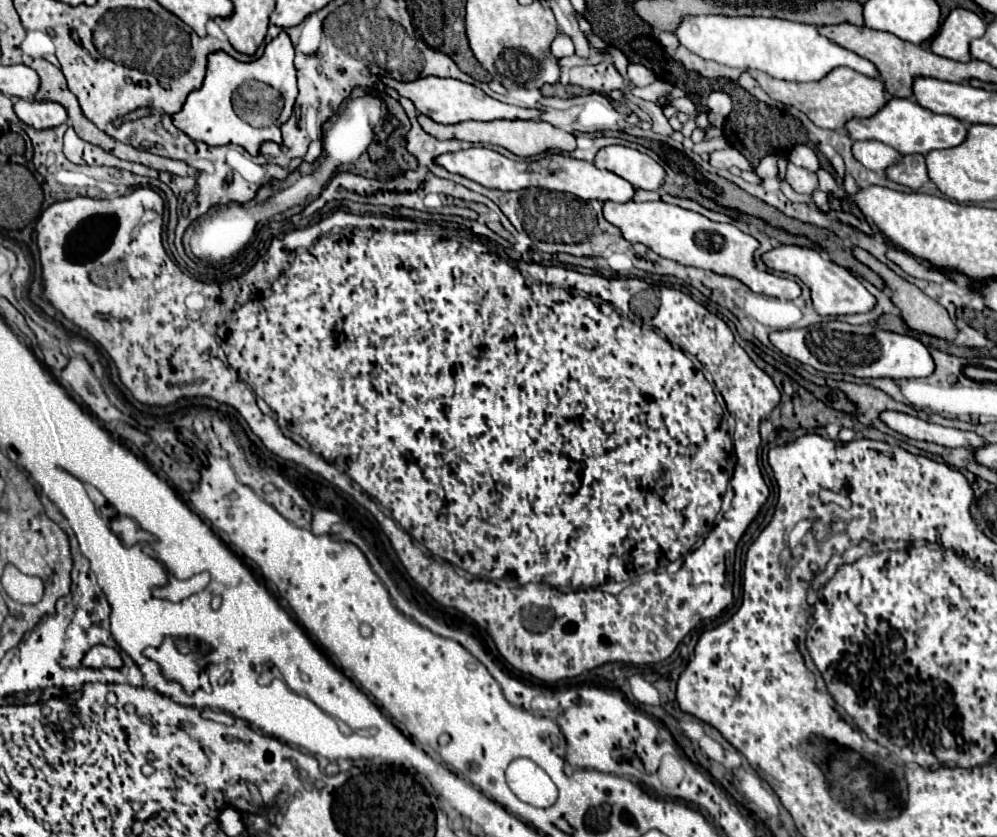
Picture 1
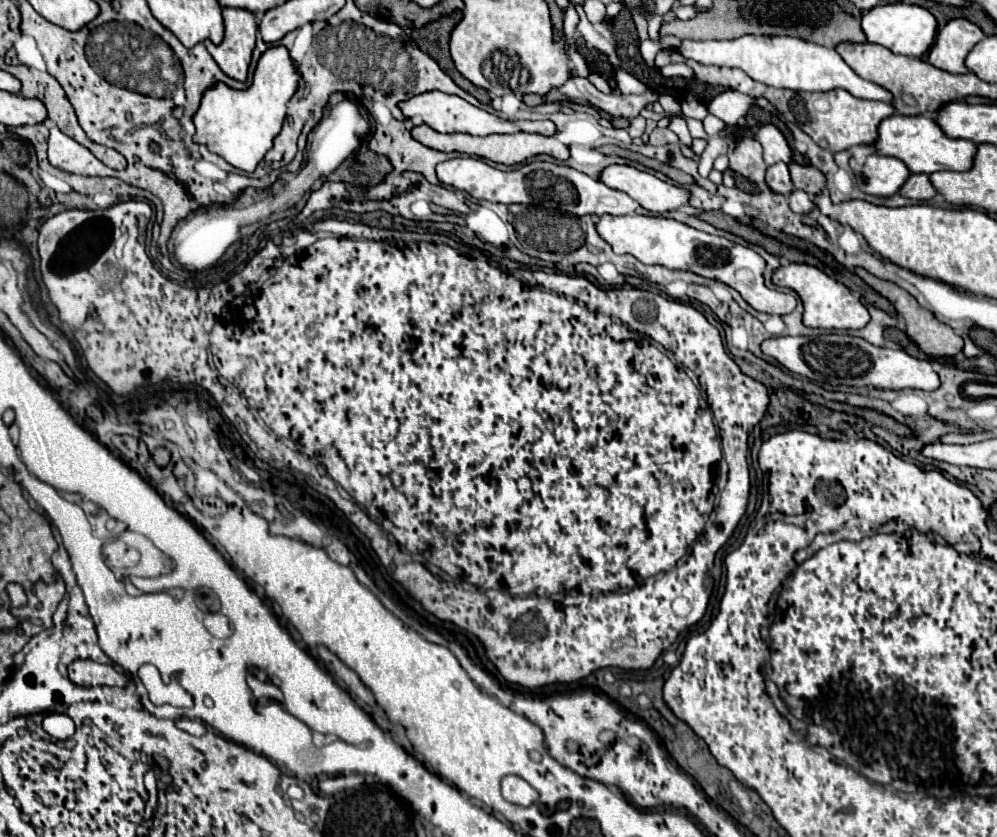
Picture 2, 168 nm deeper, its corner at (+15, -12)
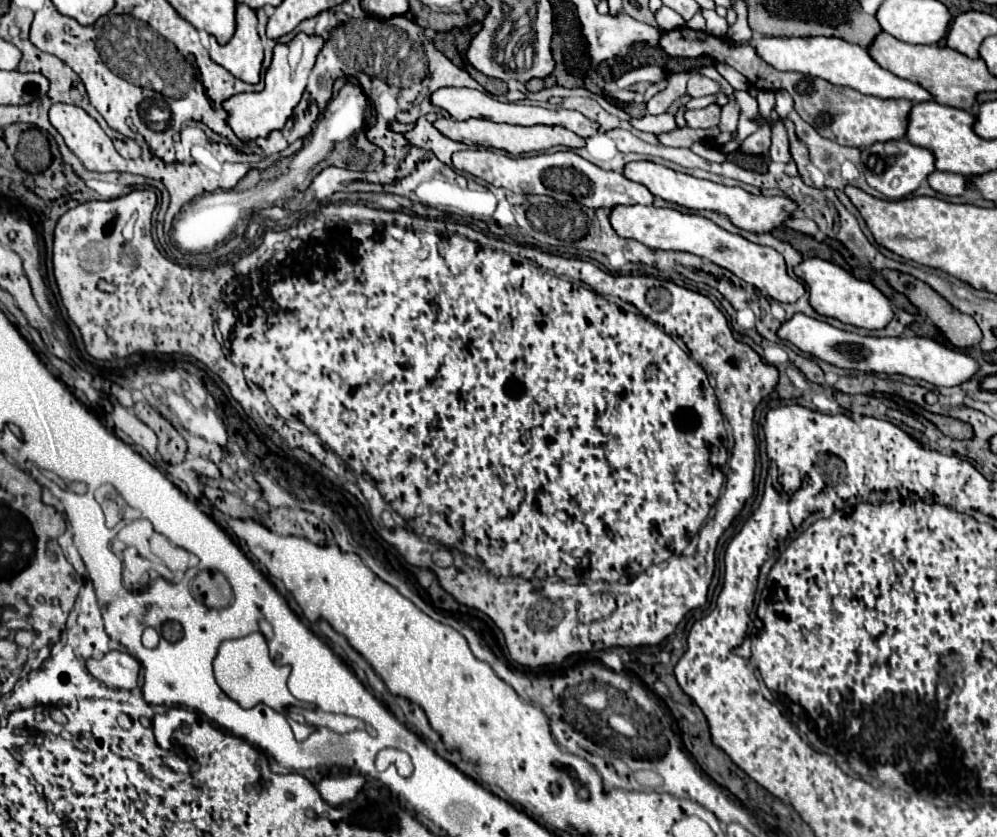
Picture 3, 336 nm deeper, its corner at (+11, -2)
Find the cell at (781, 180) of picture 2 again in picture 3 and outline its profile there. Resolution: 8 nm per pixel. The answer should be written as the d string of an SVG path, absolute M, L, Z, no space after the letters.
M777 120L775 124L773 124L773 128L771 128L771 132L773 132L773 144L771 144L771 160L773 162L783 162L783 164L787 164L787 162L791 162L791 152L789 152L789 140L787 140L787 130L785 130L785 126L781 124L781 120Z

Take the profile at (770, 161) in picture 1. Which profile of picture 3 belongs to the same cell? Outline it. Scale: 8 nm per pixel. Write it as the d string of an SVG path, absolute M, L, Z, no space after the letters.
M765 124L755 134L751 134L747 140L743 140L739 144L739 152L759 156L759 154L767 154L769 152L769 146L771 146L771 130Z

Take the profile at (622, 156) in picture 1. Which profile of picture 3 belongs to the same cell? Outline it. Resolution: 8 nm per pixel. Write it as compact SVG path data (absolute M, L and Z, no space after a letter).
M629 162L623 166L625 178L643 184L653 196L659 196L667 202L685 206L689 210L715 210L723 216L727 216L735 226L745 228L749 232L771 232L777 226L783 226L785 220L791 216L791 212L797 208L795 202L791 202L787 196L753 196L745 192L743 188L731 188L723 184L715 184L709 180L699 180L683 172L675 172L667 166L655 164L655 162Z

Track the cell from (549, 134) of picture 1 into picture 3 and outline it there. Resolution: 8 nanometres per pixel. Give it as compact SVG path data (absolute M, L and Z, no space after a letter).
M437 118L433 122L433 126L445 134L451 140L457 142L465 142L469 146L485 146L485 148L497 148L497 150L505 150L509 154L525 154L525 152L537 152L537 150L547 150L553 146L565 146L565 148L581 148L585 146L585 140L579 138L577 134L573 134L571 130L565 130L561 126L511 126L511 124L495 124L495 122L487 122L487 120L479 120L479 118L471 118L465 122L453 120L453 118Z

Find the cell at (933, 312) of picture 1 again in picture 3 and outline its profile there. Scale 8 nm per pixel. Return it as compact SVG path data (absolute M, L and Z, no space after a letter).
M881 270L881 274L883 274L885 280L891 284L891 288L895 288L895 290L901 292L901 294L905 294L911 304L915 304L921 312L925 312L925 314L931 318L931 322L943 332L943 336L945 336L955 348L971 348L971 346L975 346L975 344L981 342L981 330L979 330L977 322L975 322L971 316L961 314L961 312L957 312L953 306L949 306L949 304L947 304L933 288L929 288L925 282L921 282L921 280L917 280L917 278L909 276L909 274L901 274L901 272L897 272L897 270Z

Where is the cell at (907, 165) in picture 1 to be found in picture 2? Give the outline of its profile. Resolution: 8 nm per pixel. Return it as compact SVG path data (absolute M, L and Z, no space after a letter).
M925 174L909 176L909 180L905 182L905 188L901 188L901 196L913 198L913 200L931 200L935 194L937 190L933 188L929 176Z

